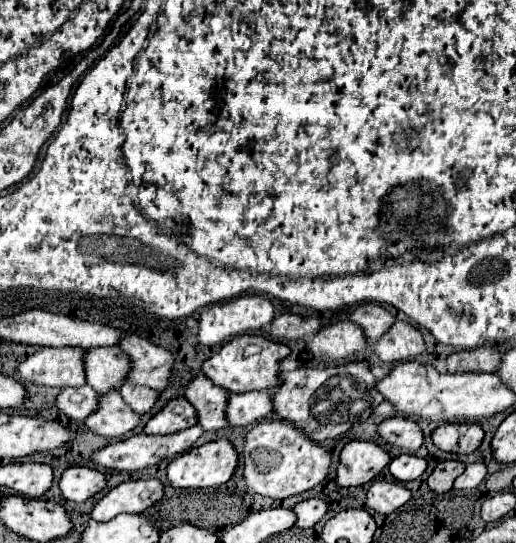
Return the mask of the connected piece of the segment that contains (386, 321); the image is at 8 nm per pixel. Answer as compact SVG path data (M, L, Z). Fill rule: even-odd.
M360 304L356 310L352 310L350 320L356 322L358 326L362 326L362 330L366 330L366 338L370 344L374 344L382 334L386 334L386 330L394 324L394 316L382 308L380 304Z

